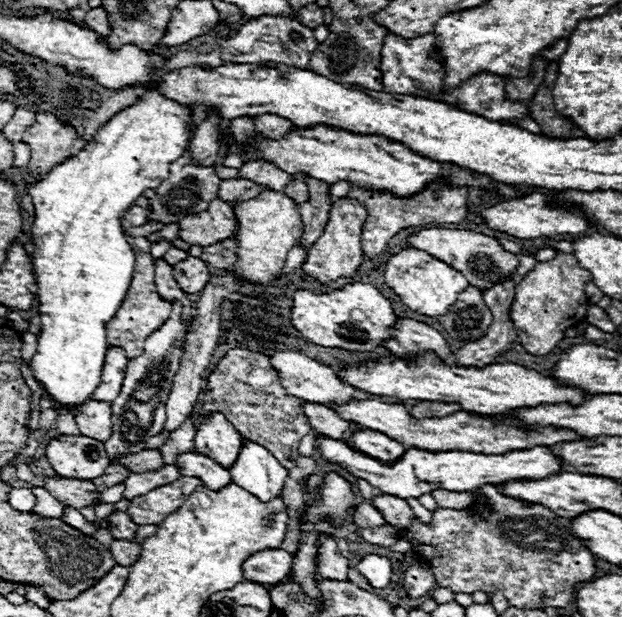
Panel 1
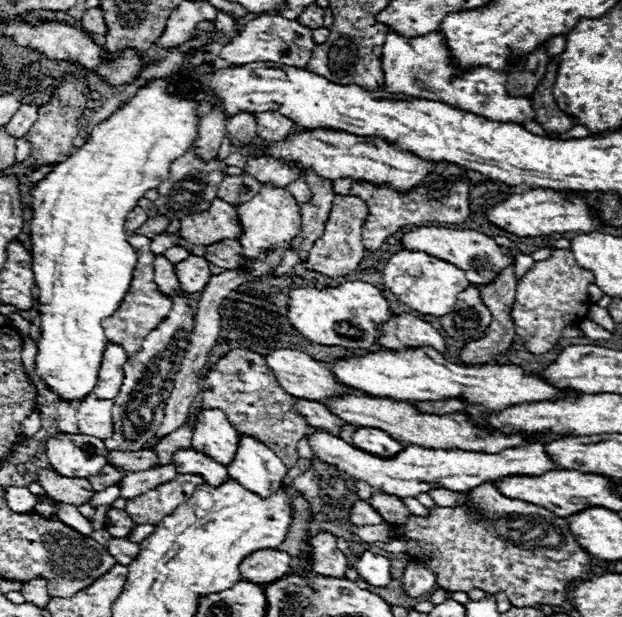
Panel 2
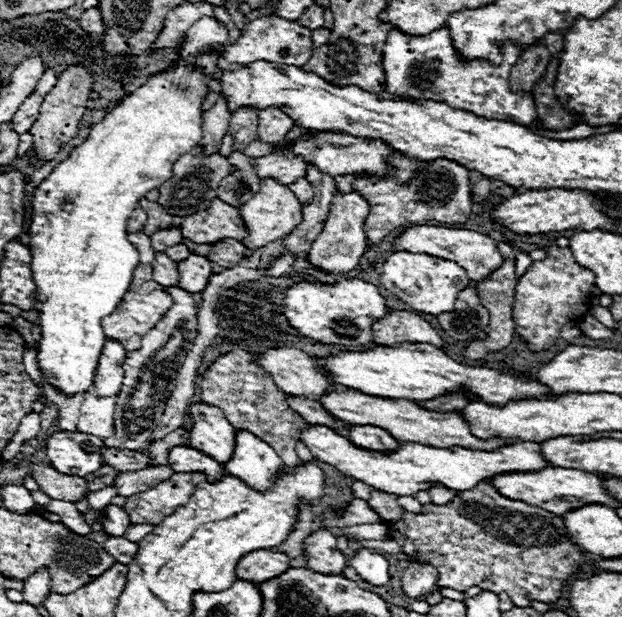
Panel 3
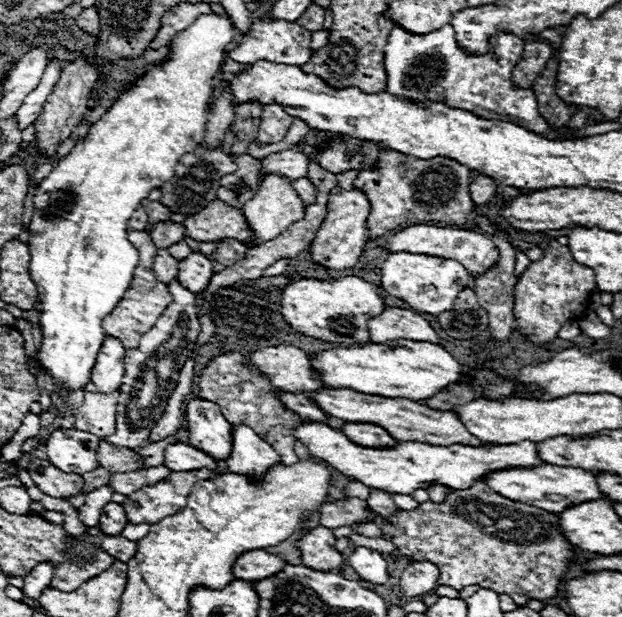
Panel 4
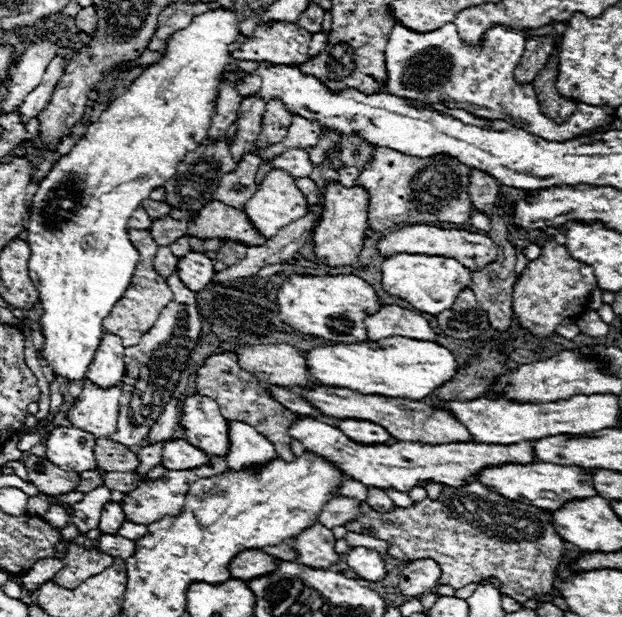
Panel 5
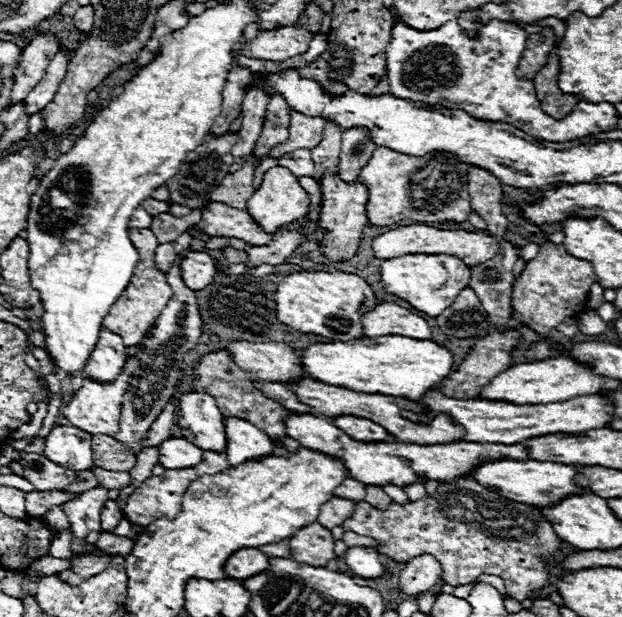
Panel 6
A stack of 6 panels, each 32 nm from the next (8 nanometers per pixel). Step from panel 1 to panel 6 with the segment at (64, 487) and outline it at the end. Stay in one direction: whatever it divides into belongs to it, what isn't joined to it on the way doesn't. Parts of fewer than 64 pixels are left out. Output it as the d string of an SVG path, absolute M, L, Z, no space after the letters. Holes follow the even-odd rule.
M20 452L20 458L16 462L22 464L24 478L36 490L62 490L64 486L74 482L74 470L50 462L44 454Z

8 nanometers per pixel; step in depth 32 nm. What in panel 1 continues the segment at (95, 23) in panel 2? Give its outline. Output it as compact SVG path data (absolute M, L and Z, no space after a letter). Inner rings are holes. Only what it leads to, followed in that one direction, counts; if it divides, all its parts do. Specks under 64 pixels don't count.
M92 8L86 16L84 16L84 26L98 32L100 36L108 36L110 34L110 26L108 26L108 18L106 18L106 10L104 8Z

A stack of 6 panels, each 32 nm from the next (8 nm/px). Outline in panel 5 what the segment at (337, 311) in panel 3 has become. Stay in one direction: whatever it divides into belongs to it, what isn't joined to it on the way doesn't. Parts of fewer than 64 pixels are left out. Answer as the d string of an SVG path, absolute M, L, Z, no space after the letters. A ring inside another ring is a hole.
M292 274L284 280L276 298L278 316L282 322L302 334L326 338L332 342L360 342L368 338L364 318L372 314L372 310L380 308L374 288L354 274Z

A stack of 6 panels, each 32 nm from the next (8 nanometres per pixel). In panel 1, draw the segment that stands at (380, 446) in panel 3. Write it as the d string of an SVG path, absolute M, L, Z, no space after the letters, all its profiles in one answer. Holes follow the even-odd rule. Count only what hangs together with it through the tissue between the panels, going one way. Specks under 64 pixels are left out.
M370 428L354 432L352 446L356 446L356 450L364 450L364 454L372 454L372 458L380 458L382 462L392 462L392 458L400 458L400 454L404 454L404 446L400 442Z

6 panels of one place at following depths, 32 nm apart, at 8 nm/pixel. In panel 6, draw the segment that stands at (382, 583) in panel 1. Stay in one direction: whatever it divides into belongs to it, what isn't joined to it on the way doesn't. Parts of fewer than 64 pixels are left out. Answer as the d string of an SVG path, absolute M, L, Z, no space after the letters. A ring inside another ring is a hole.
M352 546L346 550L344 560L350 568L360 578L378 578L384 572L384 566L380 562L380 554L374 548L368 546Z

